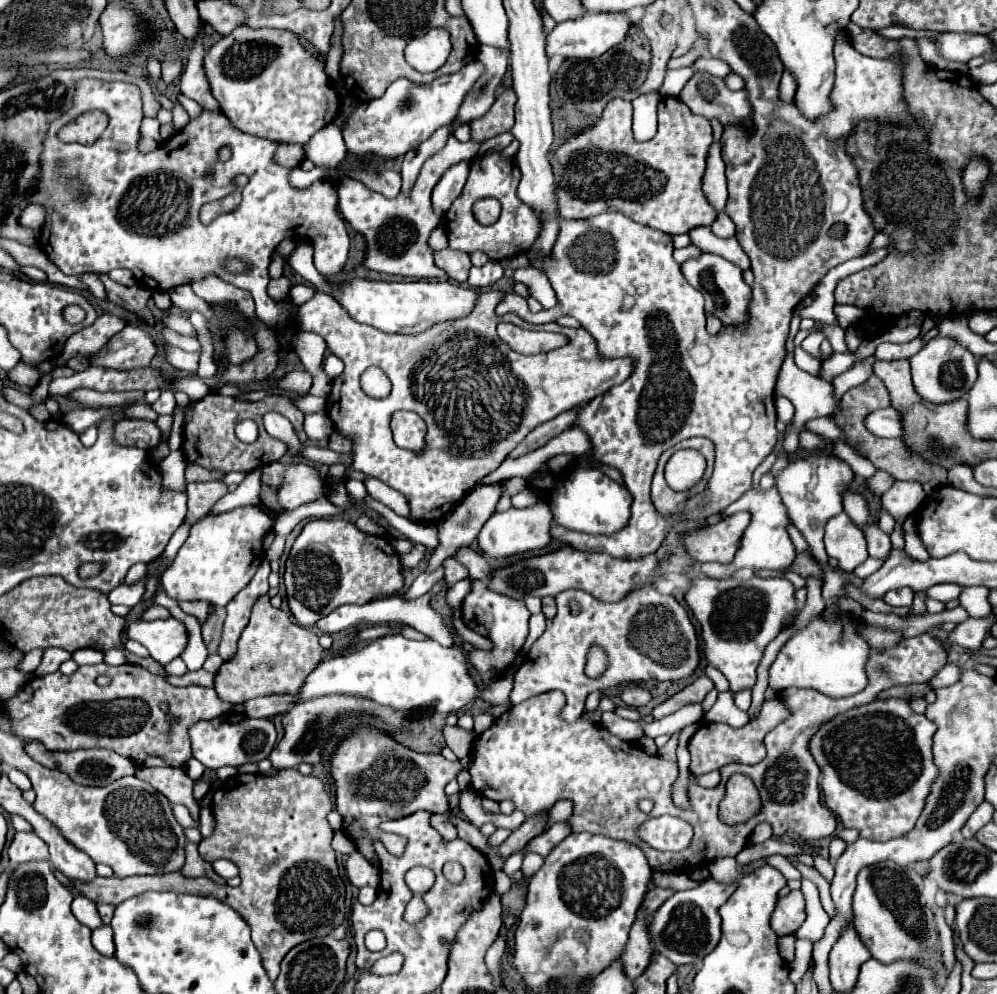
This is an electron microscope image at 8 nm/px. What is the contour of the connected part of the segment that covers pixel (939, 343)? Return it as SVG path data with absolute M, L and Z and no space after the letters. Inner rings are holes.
M936 336L928 340L922 346L922 350L910 358L910 366L912 366L912 382L916 392L924 400L934 404L944 404L944 402L962 398L972 388L978 376L976 358L964 346L960 346L954 338L946 338L946 336Z

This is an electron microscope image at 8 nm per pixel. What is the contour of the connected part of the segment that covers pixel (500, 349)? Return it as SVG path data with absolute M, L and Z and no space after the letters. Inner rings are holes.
M488 290L480 292L476 298L476 304L472 312L464 318L446 320L444 324L438 322L430 326L428 330L420 334L386 334L374 326L360 324L328 294L316 292L308 302L304 302L298 308L296 324L304 332L320 334L326 340L328 350L338 356L344 362L344 372L332 380L332 392L328 398L328 416L334 420L334 426L350 436L354 440L354 470L360 470L372 478L380 478L394 490L402 492L408 502L414 518L420 522L436 522L462 496L466 496L478 478L486 476L488 472L496 470L504 458L516 448L522 438L532 432L538 424L558 416L560 412L566 412L570 408L576 408L580 404L586 404L588 400L602 396L612 386L622 384L634 368L628 368L628 360L632 358L606 358L600 356L594 338L584 328L562 328L555 322L547 324L528 324L514 312L498 318L494 314L494 308L498 306L498 300L504 298L504 292L500 290ZM498 322L512 322L516 326L528 328L528 330L546 330L546 332L562 333L568 338L568 344L550 350L546 354L536 356L524 356L514 352L506 342L502 342L496 334ZM378 366L386 372L386 376L392 382L392 390L386 398L374 400L372 396L364 394L360 388L360 374L370 368ZM396 410L412 410L418 416L426 420L428 436L426 436L426 452L422 456L412 454L410 450L394 446L392 434L390 434L390 416Z

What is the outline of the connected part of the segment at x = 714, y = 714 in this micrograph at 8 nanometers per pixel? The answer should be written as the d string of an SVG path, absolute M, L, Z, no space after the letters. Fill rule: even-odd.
M726 691L718 694L717 700L712 708L705 714L706 722L726 723L738 728L749 722L747 712L739 710L733 701L733 693Z

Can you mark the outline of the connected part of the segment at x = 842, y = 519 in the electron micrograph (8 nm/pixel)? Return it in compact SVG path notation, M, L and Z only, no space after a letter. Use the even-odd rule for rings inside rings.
M844 512L832 516L826 522L824 544L826 554L838 560L838 568L842 572L854 572L854 568L868 558L862 532L852 524L852 520Z

